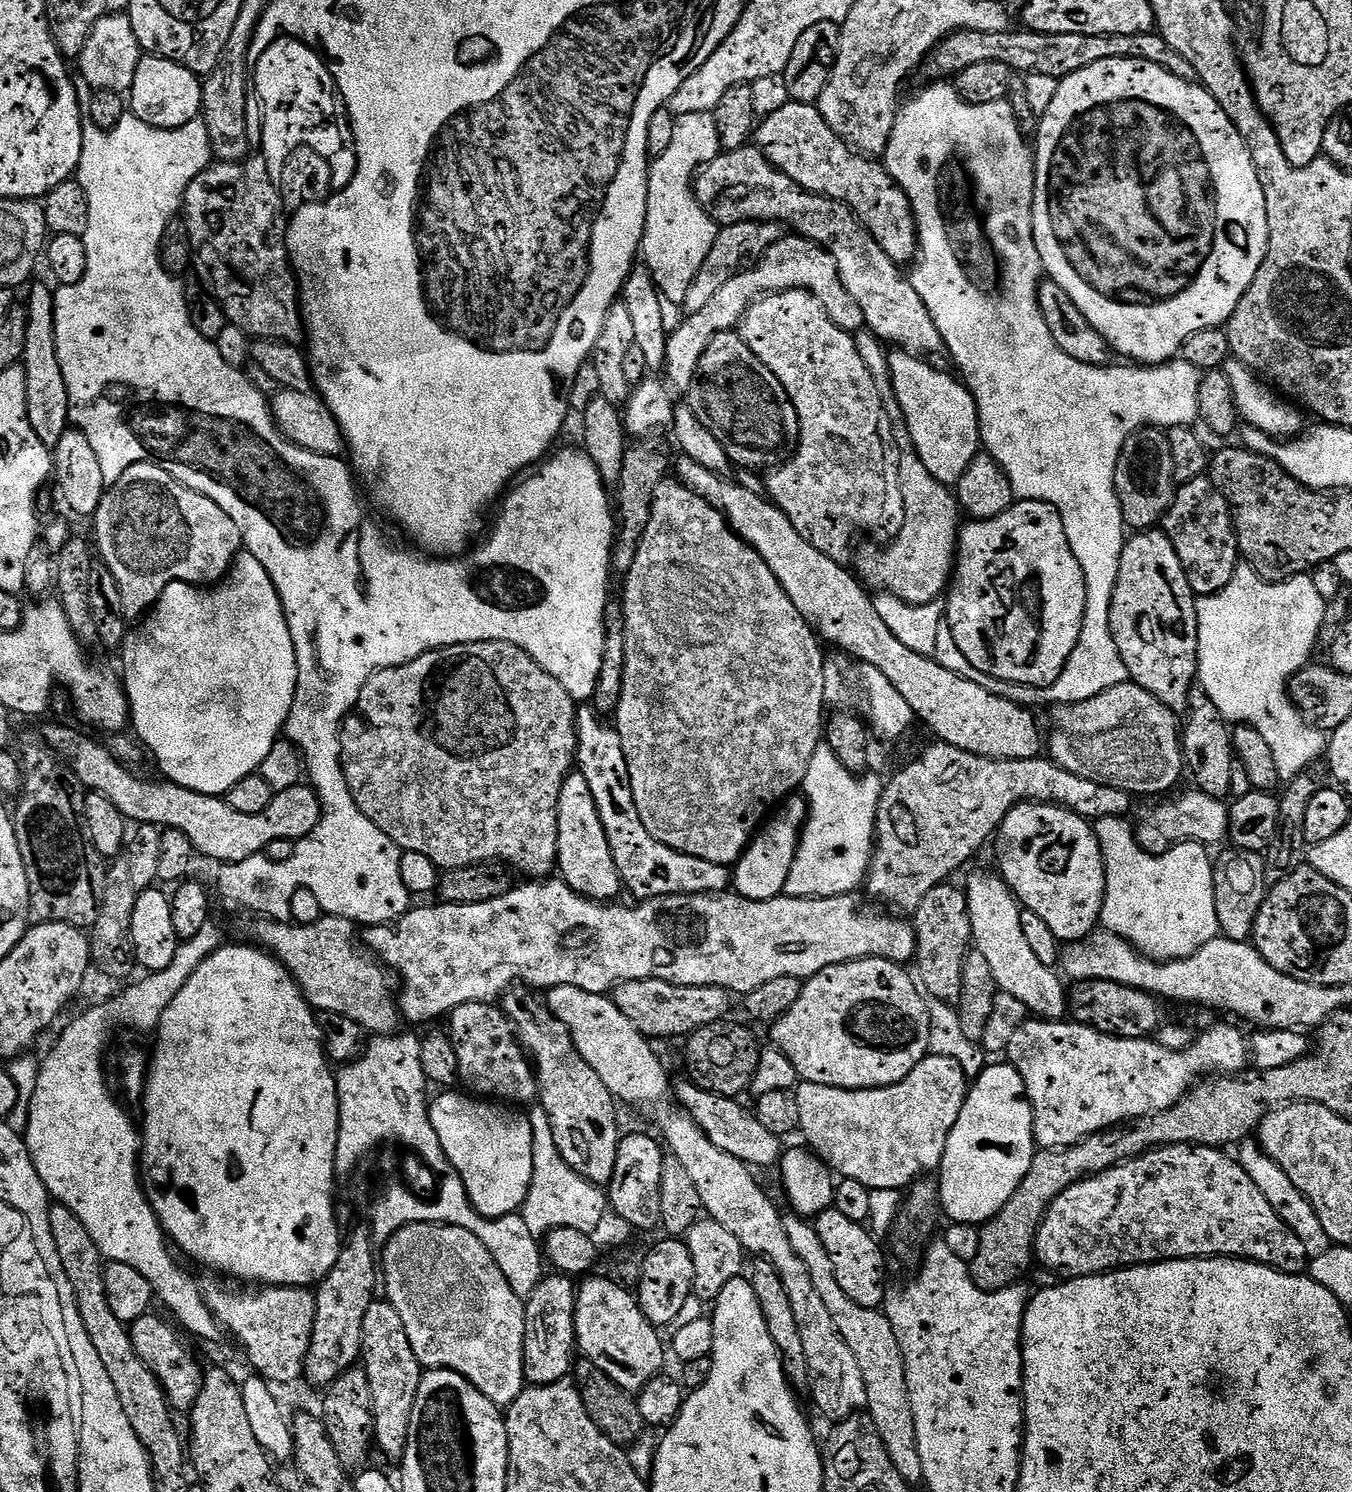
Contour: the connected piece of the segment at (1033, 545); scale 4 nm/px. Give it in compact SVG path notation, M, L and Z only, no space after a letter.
M1017 500L1002 514L989 520L972 520L959 529L954 571L946 592L946 628L947 631L948 628L952 631L952 640L956 643L957 650L964 655L965 662L970 667L977 668L981 672L981 677L993 676L994 679L1005 680L1008 684L1025 684L1029 690L1048 688L1054 682L1058 682L1070 654L1074 654L1074 646L1078 646L1085 614L1086 574L1082 574L1082 566L1078 566L1078 558L1074 558L1074 550L1070 550L1066 526L1062 526L1062 518L1058 510L1054 510L1054 506L1041 500Z

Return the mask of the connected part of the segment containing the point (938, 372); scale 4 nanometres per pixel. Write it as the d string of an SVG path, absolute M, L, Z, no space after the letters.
M896 350L888 357L888 373L892 376L892 394L900 407L903 427L908 429L908 440L918 458L922 458L922 466L938 482L954 486L981 451L980 415L963 379L932 364L935 363Z

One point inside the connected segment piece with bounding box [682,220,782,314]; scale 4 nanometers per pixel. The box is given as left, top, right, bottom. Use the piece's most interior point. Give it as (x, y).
(735, 245)

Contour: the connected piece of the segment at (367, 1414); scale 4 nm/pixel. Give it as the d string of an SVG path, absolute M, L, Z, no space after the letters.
M357 1366L343 1372L333 1384L327 1385L325 1392L328 1393L324 1396L322 1419L330 1442L334 1442L334 1450L338 1450L338 1458L342 1458L345 1468L363 1469L369 1463L368 1451L373 1451L374 1448L374 1414L370 1378L363 1367Z

